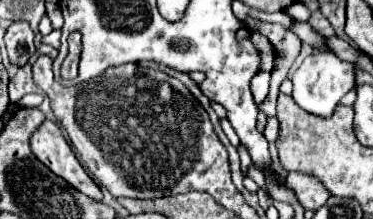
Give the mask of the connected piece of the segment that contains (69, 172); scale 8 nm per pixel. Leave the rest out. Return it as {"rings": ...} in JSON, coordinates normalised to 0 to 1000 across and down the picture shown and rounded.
{"rings":[[[121,553],[83,626],[83,680],[94,717],[126,753],[147,799],[169,808],[185,845],[196,845],[206,872],[228,881],[244,909],[271,918],[271,863],[265,845],[233,799],[233,781],[206,735],[196,680],[169,626],[169,598],[153,562]]]}

